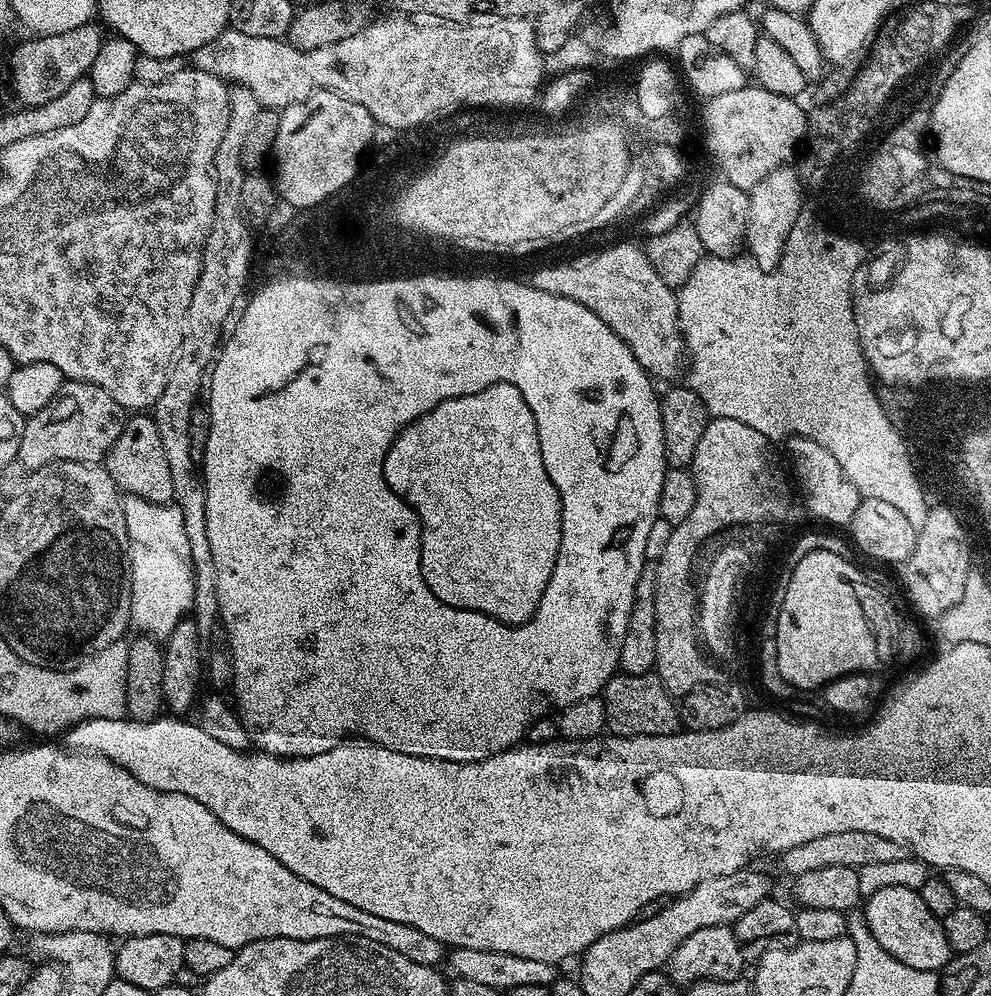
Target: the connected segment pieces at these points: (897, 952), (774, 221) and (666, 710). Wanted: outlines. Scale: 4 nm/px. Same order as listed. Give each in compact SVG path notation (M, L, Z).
M885 886L875 890L867 896L862 904L864 922L870 932L878 940L878 946L886 950L898 962L906 966L914 966L914 970L926 970L932 972L932 966L939 966L942 970L942 962L950 962L946 959L946 930L939 915L932 913L932 908L923 900L921 893L914 889L907 889L906 886Z
M776 167L766 177L748 190L748 210L745 238L756 253L764 273L781 265L783 247L788 234L804 205L804 189L796 170Z
M655 671L646 674L620 672L606 682L602 693L604 727L614 736L669 736L681 731L680 709Z

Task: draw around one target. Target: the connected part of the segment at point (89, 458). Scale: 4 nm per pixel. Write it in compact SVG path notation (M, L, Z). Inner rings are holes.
M68 380L58 394L38 414L27 417L22 430L22 447L18 450L19 467L41 468L55 460L100 464L110 446L118 442L126 423L126 409L106 390L93 384Z

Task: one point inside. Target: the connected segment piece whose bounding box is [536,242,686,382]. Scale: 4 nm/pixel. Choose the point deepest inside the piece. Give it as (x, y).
(622, 287)

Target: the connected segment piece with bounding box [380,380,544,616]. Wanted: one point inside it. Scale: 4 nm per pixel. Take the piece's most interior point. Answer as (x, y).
(445, 589)

